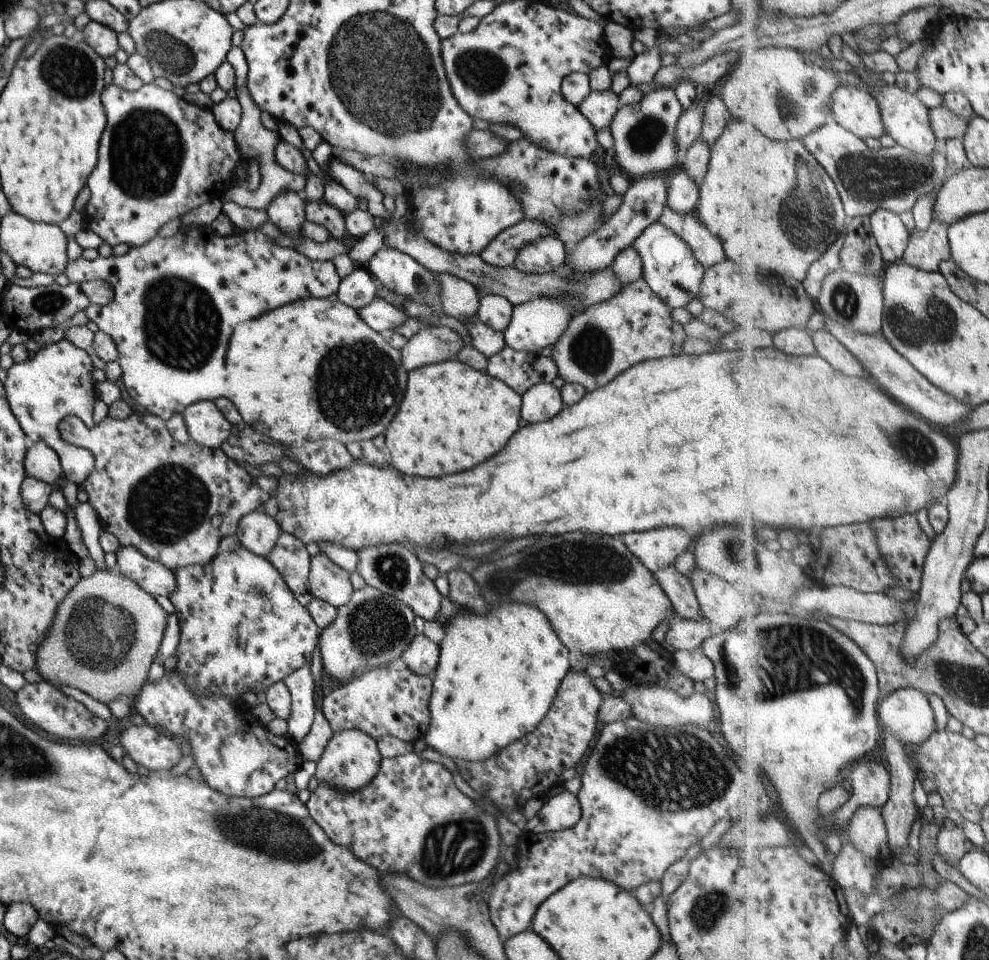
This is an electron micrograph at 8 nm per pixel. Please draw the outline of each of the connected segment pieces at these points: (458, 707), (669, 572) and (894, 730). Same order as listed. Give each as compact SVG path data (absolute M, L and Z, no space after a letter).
M527 603L493 605L485 616L467 608L444 622L444 635L438 644L438 661L431 676L428 700L429 724L424 734L427 746L452 760L475 762L489 758L510 742L531 732L551 706L557 687L568 673L567 647L556 637L543 612Z
M669 565L651 573L651 576L671 602L675 616L693 620L703 618L691 583L685 575Z
M913 687L893 691L882 699L878 706L878 715L882 728L890 731L908 749L922 745L935 732L935 716L927 700L927 694Z

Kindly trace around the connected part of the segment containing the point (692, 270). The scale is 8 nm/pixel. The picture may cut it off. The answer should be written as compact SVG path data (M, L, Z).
M655 221L639 234L632 247L642 262L642 279L664 305L671 309L684 307L696 298L704 268L695 260L686 242L674 232Z

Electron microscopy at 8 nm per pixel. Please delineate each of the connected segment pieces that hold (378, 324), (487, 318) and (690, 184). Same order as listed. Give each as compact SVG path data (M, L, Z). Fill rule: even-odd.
M377 296L356 311L358 317L361 317L368 327L382 335L392 333L393 328L401 326L407 319L407 314L403 310Z
M486 294L478 299L475 314L481 323L501 333L509 322L511 309L512 306L505 297Z
M681 171L671 178L666 188L666 205L676 213L689 213L696 207L698 186L685 172Z

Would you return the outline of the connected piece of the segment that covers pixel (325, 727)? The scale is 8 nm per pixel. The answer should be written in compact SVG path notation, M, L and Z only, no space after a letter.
M315 710L314 717L308 733L302 737L297 748L301 758L305 761L317 762L332 737L332 730L322 712Z

